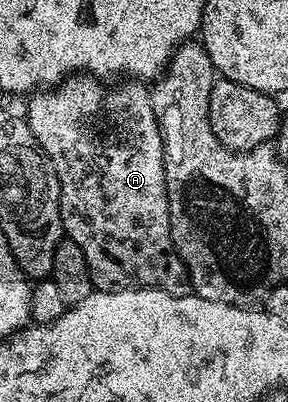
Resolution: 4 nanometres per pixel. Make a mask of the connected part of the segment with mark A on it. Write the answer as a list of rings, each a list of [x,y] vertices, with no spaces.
[[[77,73],[66,78],[55,87],[41,89],[32,96],[29,103],[29,115],[27,122],[31,133],[35,133],[35,141],[47,153],[55,173],[59,177],[59,189],[61,190],[61,225],[64,234],[79,249],[83,249],[83,257],[87,257],[87,265],[91,273],[91,281],[94,288],[99,291],[116,291],[127,287],[158,287],[172,295],[190,294],[189,274],[179,257],[179,253],[173,247],[171,237],[171,221],[169,220],[169,206],[167,205],[167,185],[165,184],[165,170],[163,169],[163,141],[161,130],[155,117],[153,97],[150,88],[141,81],[117,81],[114,87],[104,87],[100,78],[86,73]]]

